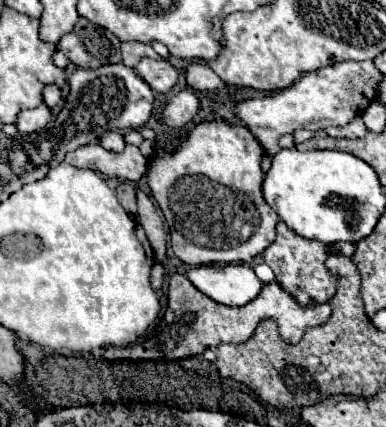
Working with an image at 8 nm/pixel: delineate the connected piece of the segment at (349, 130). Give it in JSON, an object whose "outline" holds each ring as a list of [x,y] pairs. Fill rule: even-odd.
{"outline":[[[357,116],[351,124],[339,126],[339,128],[327,128],[325,132],[329,136],[335,136],[335,138],[363,138],[367,134],[367,128],[365,128],[363,120]]]}

